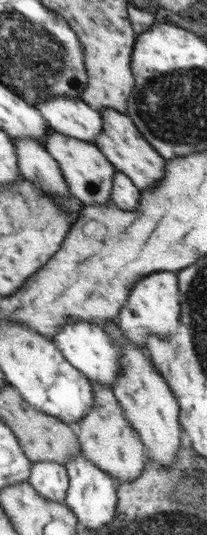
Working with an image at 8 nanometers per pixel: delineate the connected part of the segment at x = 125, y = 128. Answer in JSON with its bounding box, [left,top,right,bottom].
[96,108,166,190]

